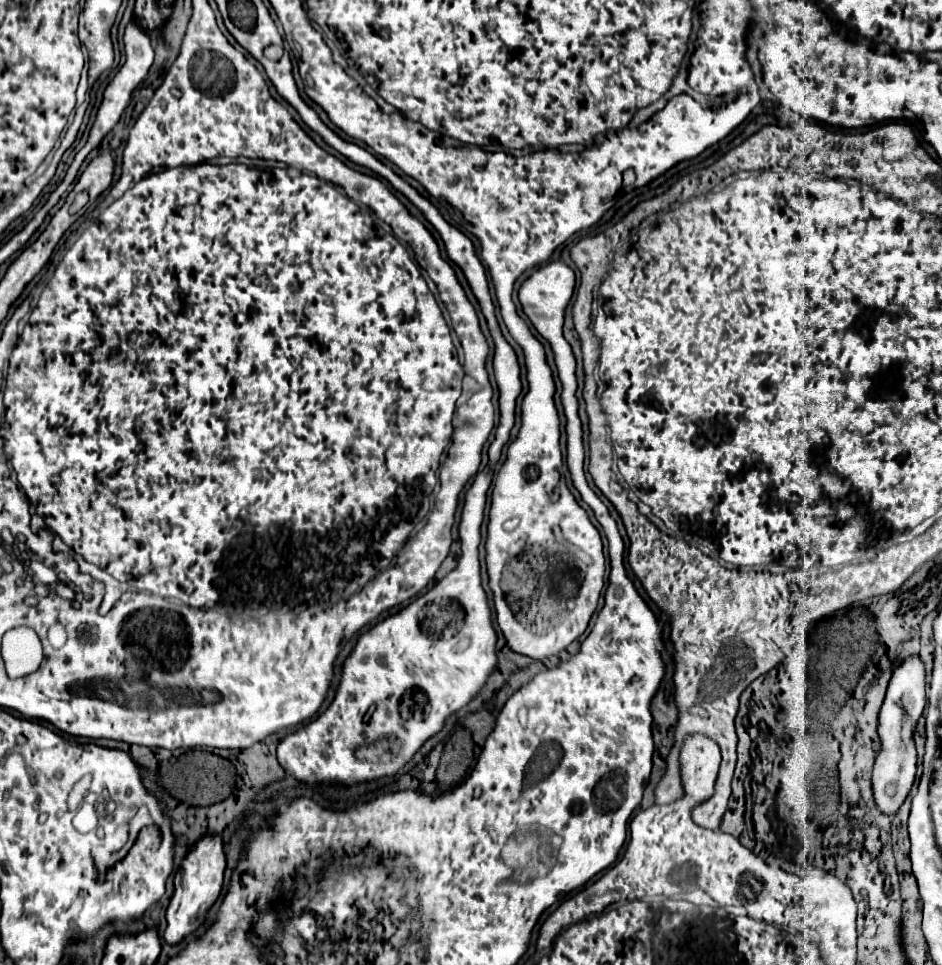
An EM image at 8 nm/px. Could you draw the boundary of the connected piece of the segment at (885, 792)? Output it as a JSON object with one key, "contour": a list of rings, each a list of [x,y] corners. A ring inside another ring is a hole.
{"contour":[[[908,655],[892,673],[892,679],[886,689],[886,697],[880,711],[878,733],[882,739],[882,749],[876,757],[872,785],[874,801],[882,813],[894,815],[902,801],[906,799],[916,773],[916,747],[914,747],[914,729],[926,705],[926,681],[924,681],[924,663],[920,655]]]}

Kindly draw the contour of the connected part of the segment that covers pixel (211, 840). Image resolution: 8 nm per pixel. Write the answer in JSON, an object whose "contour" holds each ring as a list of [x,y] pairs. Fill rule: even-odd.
{"contour":[[[202,837],[194,849],[186,855],[180,871],[174,877],[174,897],[166,909],[166,921],[168,927],[164,931],[164,941],[168,945],[180,943],[186,935],[194,933],[206,919],[206,913],[216,903],[222,891],[224,883],[224,871],[226,871],[226,857],[222,851],[222,839],[220,837]]]}

